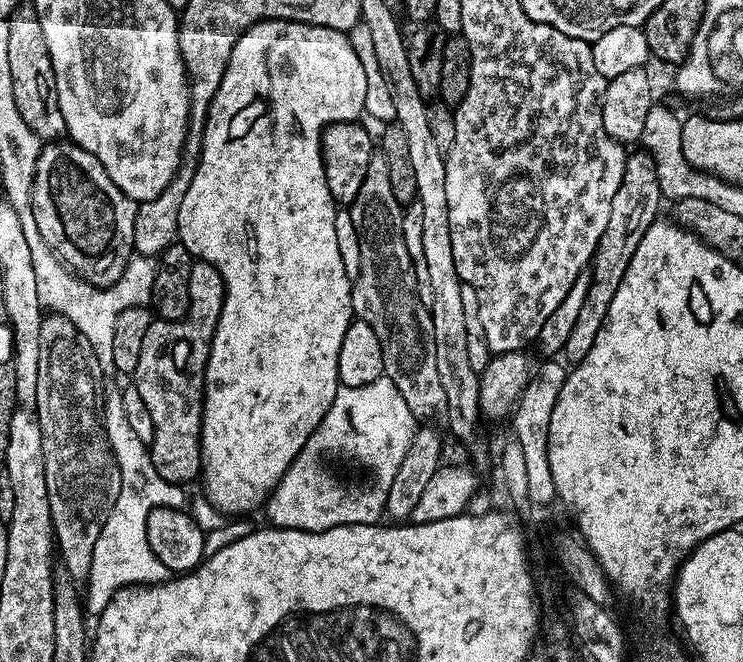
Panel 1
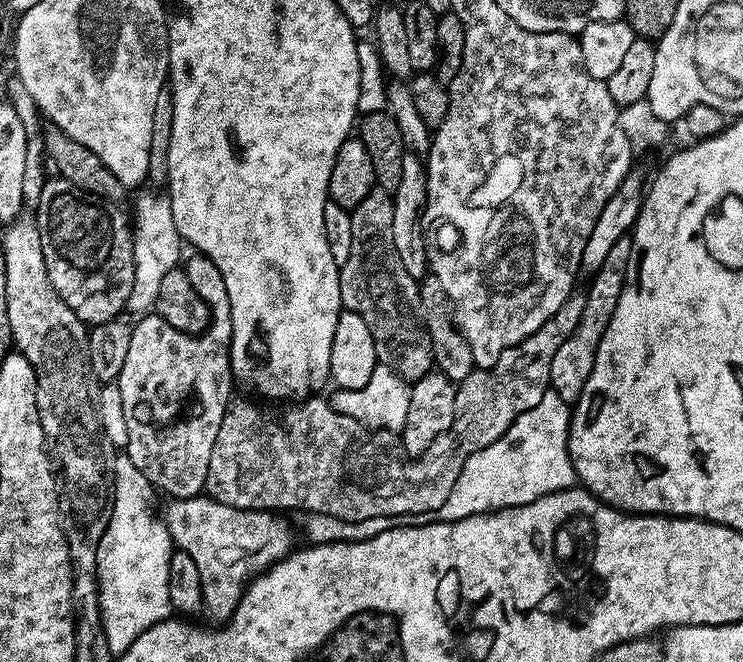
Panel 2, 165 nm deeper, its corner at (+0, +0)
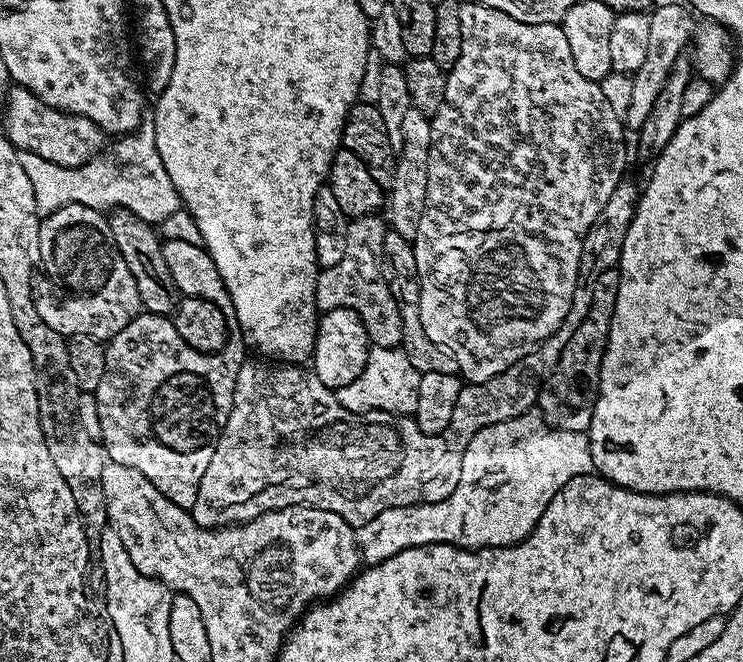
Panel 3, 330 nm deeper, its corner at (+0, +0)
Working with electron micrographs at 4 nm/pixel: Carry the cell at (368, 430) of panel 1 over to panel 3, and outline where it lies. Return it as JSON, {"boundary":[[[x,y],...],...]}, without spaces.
{"boundary":[[[369,347],[366,366],[354,382],[335,389],[338,402],[351,412],[387,412],[397,416],[412,416],[418,406],[418,386],[421,374],[399,347]]]}

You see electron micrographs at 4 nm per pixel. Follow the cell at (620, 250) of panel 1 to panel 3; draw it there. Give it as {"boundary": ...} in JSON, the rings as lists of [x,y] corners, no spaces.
{"boundary":[[[616,268],[606,270],[606,274],[598,277],[592,291],[592,301],[588,307],[588,316],[582,318],[578,330],[574,330],[574,334],[570,334],[570,342],[566,342],[566,346],[554,366],[554,370],[547,373],[548,384],[546,382],[540,384],[538,411],[541,418],[552,428],[587,433],[588,428],[592,425],[592,419],[594,418],[594,410],[592,408],[596,404],[596,391],[600,388],[600,371],[604,361],[604,351],[608,345],[608,331],[612,325],[612,315],[618,298],[619,285],[620,274]]]}

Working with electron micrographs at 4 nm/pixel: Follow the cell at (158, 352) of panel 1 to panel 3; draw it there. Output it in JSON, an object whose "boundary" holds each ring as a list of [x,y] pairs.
{"boundary":[[[165,239],[164,259],[175,289],[183,296],[214,302],[226,318],[226,346],[217,352],[194,350],[174,330],[167,315],[141,311],[118,334],[107,341],[106,370],[95,390],[99,439],[107,459],[124,468],[137,468],[145,481],[153,483],[178,506],[191,510],[198,486],[232,409],[238,371],[245,364],[248,345],[238,326],[234,302],[222,282],[207,249]]]}

